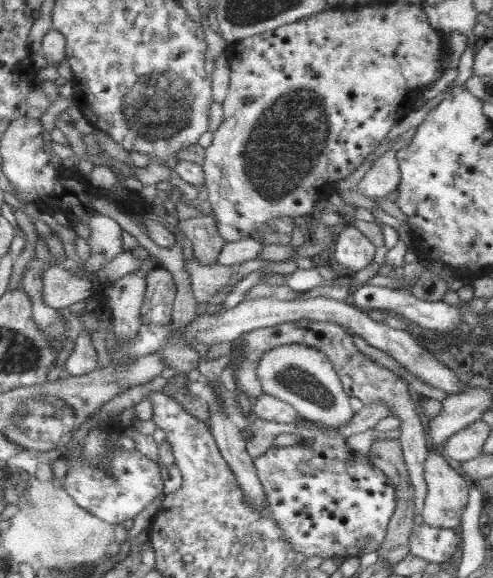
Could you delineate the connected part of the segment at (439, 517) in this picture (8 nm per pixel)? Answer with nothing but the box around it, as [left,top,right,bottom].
[420,446,469,529]

